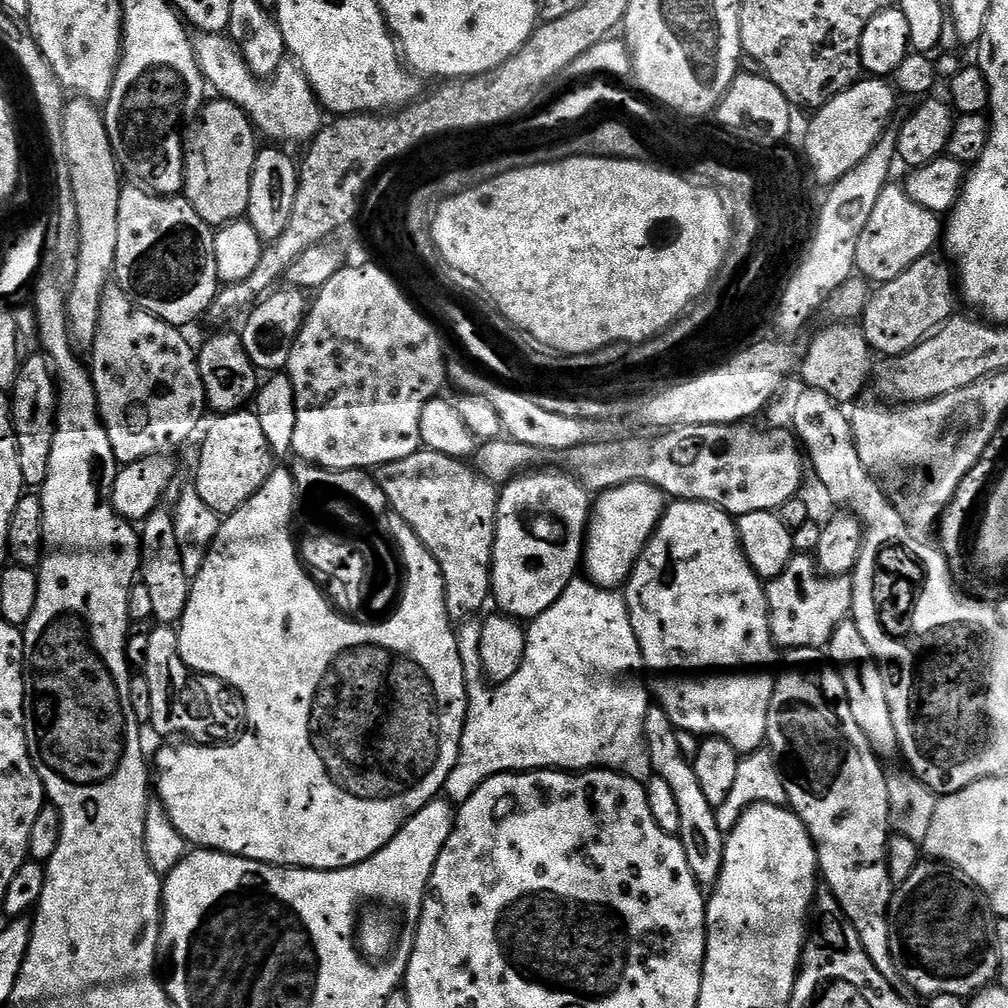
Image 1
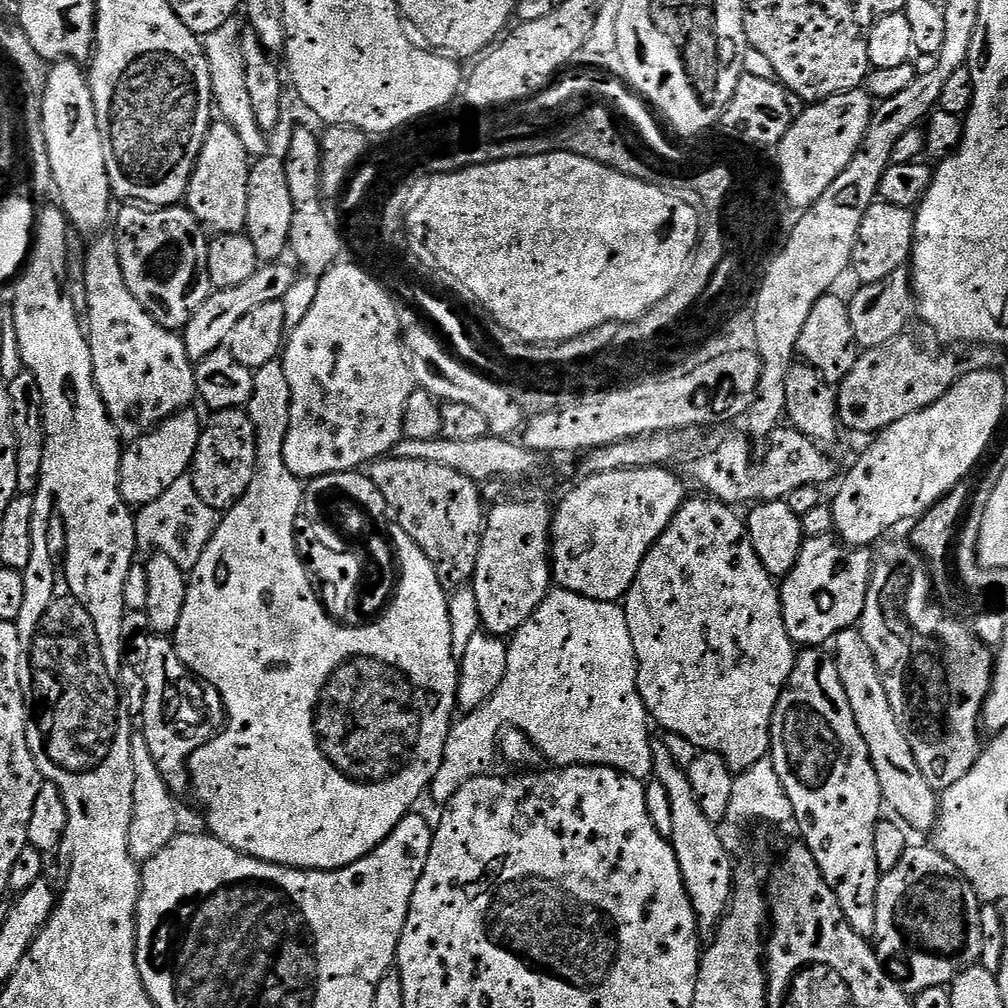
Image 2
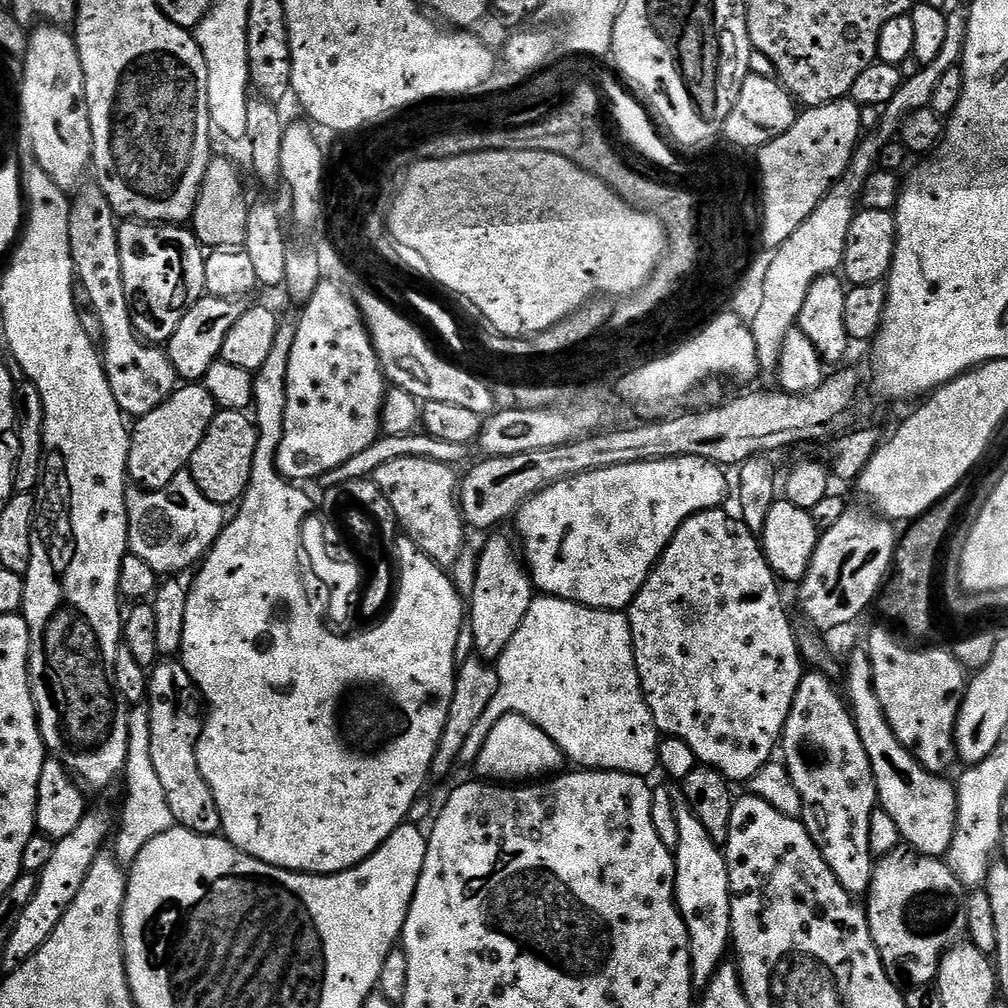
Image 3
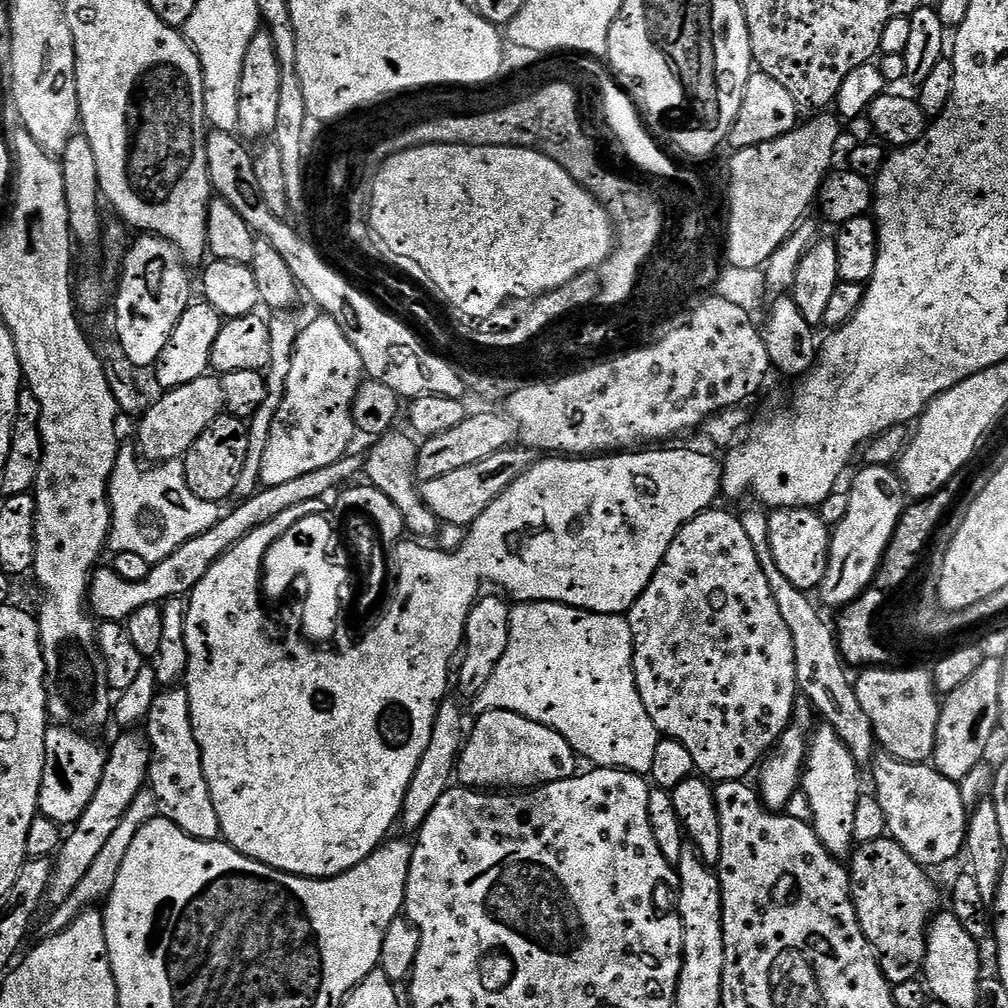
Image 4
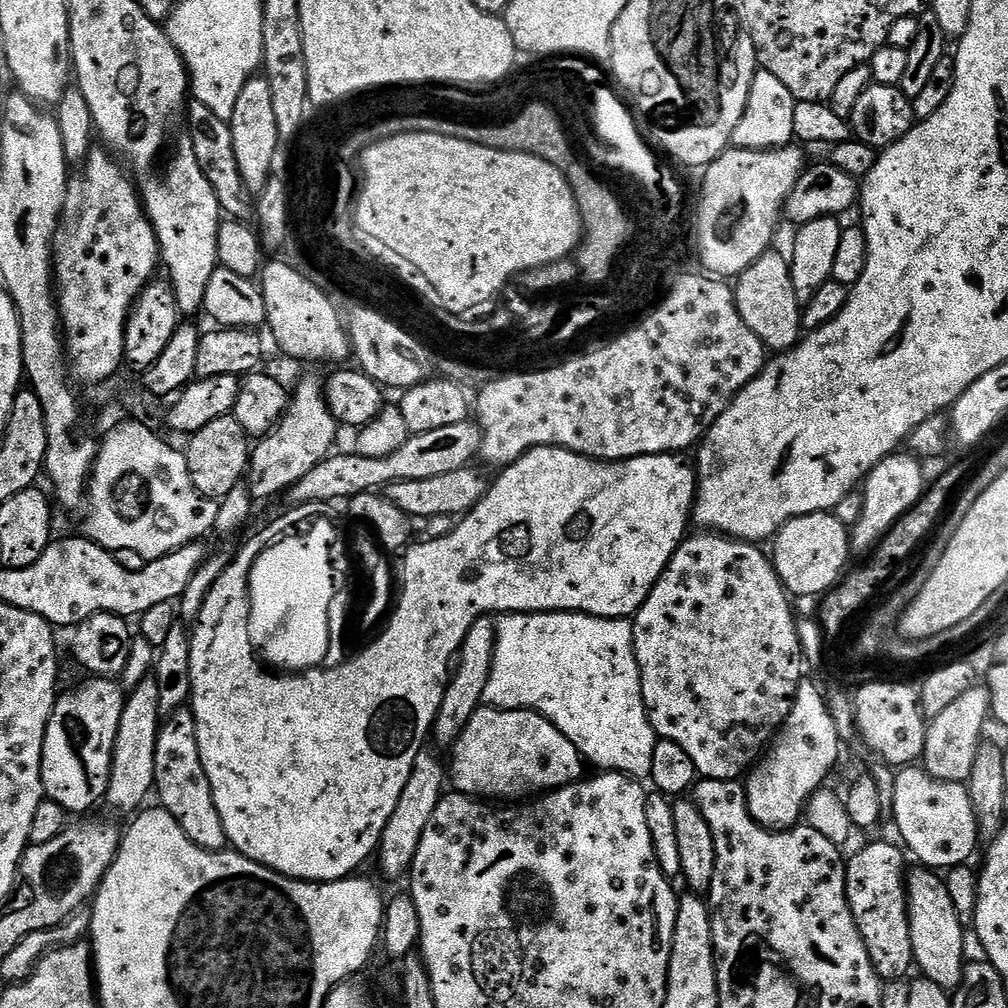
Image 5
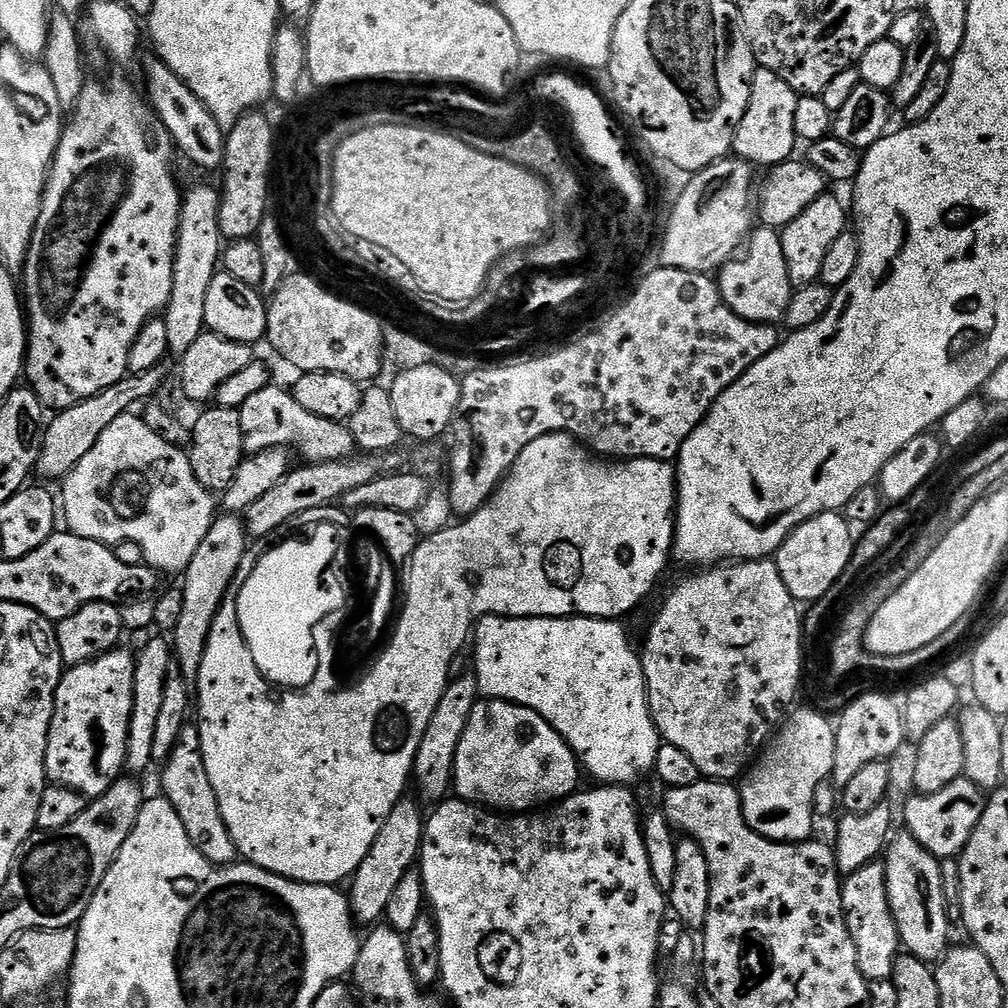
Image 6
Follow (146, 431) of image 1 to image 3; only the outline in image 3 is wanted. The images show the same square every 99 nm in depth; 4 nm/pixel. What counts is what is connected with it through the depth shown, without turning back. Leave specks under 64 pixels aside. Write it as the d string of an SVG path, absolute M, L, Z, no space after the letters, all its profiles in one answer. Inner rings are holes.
M88 182L71 197L70 250L77 281L86 286L90 306L102 322L102 359L114 390L114 398L125 417L139 418L150 414L178 387L178 377L163 347L149 344L134 330L126 290L122 282L122 258L118 250L118 217L99 184Z

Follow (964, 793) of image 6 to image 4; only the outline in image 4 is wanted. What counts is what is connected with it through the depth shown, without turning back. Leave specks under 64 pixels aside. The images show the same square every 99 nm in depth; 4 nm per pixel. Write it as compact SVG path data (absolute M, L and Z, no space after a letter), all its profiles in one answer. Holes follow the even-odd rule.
M887 754L875 757L872 776L876 779L874 795L882 806L882 814L886 814L887 835L896 840L925 870L933 870L939 864L948 864L956 855L963 853L968 839L969 805L964 803L957 781L946 778L931 763L911 764L902 762Z

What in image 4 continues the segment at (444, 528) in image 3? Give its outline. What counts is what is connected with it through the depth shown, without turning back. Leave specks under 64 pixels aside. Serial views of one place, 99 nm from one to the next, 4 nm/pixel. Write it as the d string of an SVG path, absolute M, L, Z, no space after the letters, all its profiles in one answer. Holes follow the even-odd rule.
M393 430L388 435L379 437L373 443L376 445L368 452L368 460L366 456L363 461L362 472L365 477L368 475L367 483L371 487L386 494L386 498L390 498L394 506L398 506L398 510L404 515L404 527L409 533L413 532L416 535L413 537L430 536L432 538L437 535L438 521L436 515L428 509L426 502L420 496L416 475L418 444L411 435L408 436L403 436L400 430Z

